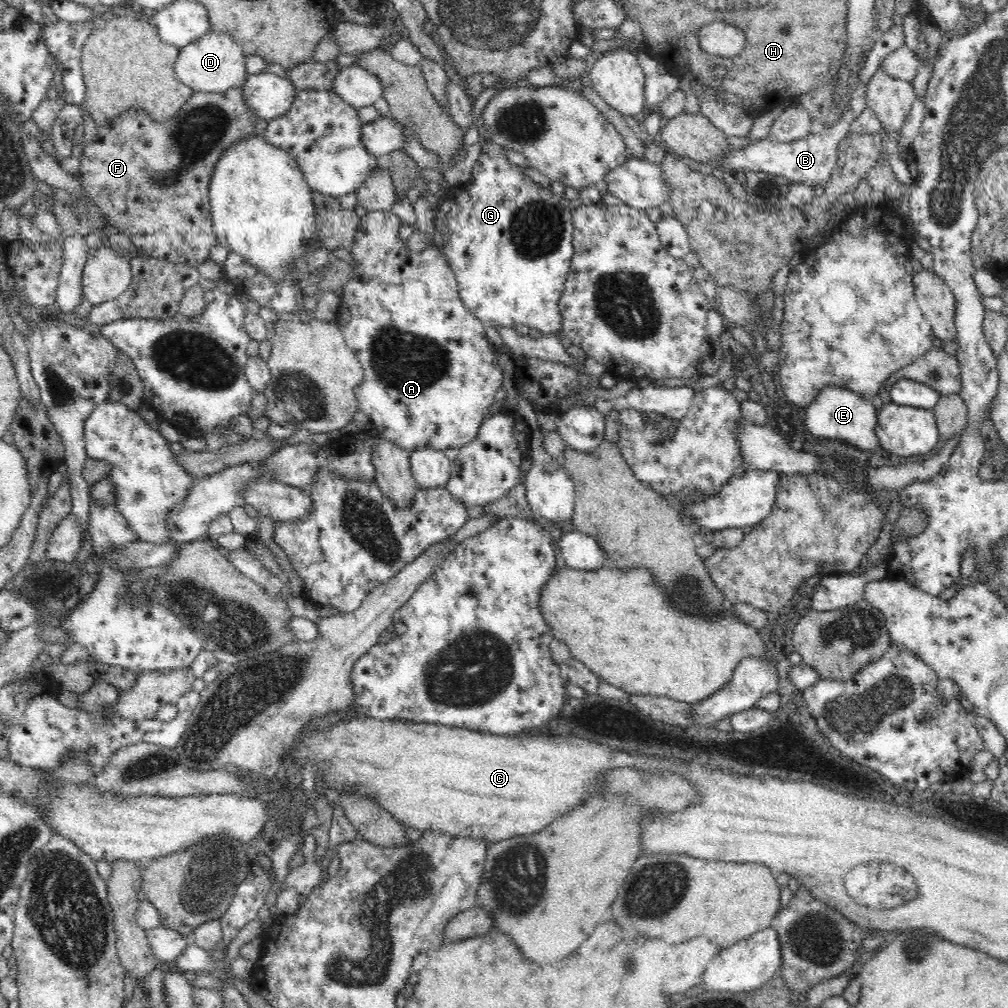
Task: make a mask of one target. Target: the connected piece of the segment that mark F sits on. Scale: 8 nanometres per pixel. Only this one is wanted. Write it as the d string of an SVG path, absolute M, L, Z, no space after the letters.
M242 87L226 90L224 92L193 92L189 98L188 103L180 110L180 113L167 122L156 122L152 117L146 115L146 113L138 110L125 111L121 116L110 120L102 126L97 126L97 140L86 145L83 150L83 155L80 157L80 168L76 175L79 182L83 185L86 192L84 198L75 198L71 196L74 205L68 207L62 203L55 203L53 208L53 215L57 218L57 222L60 225L61 238L72 236L73 234L101 234L102 232L102 219L106 219L107 223L111 227L116 228L118 232L127 234L134 243L136 248L139 248L140 252L148 257L154 257L159 259L166 259L173 263L180 263L191 267L200 266L209 257L211 248L218 244L217 238L213 229L213 222L211 217L210 197L208 195L210 182L212 179L213 168L218 162L218 158L224 154L224 150L228 150L232 144L248 138L248 136L254 135L254 126L257 117L249 110L249 107L244 101L244 95L242 94Z

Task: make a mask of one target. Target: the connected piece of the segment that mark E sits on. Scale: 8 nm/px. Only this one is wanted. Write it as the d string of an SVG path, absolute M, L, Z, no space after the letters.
M826 386L816 400L806 408L806 428L812 436L834 442L854 444L862 452L874 452L879 448L875 430L877 410L870 400L862 398L843 386Z

